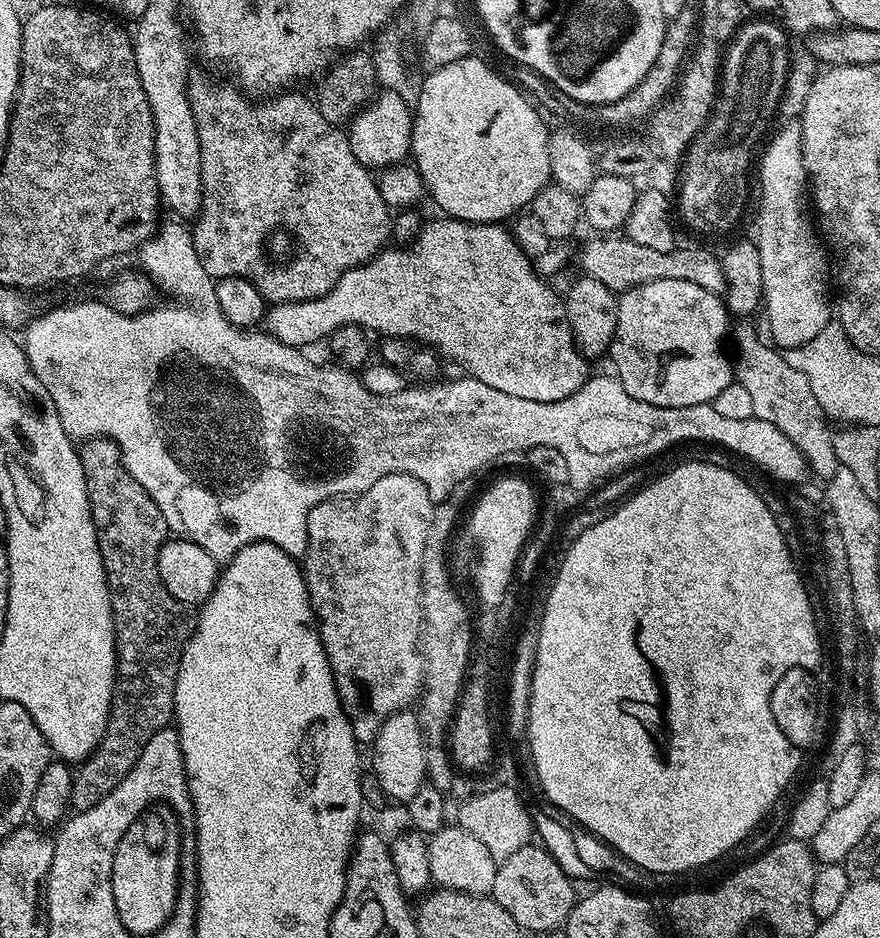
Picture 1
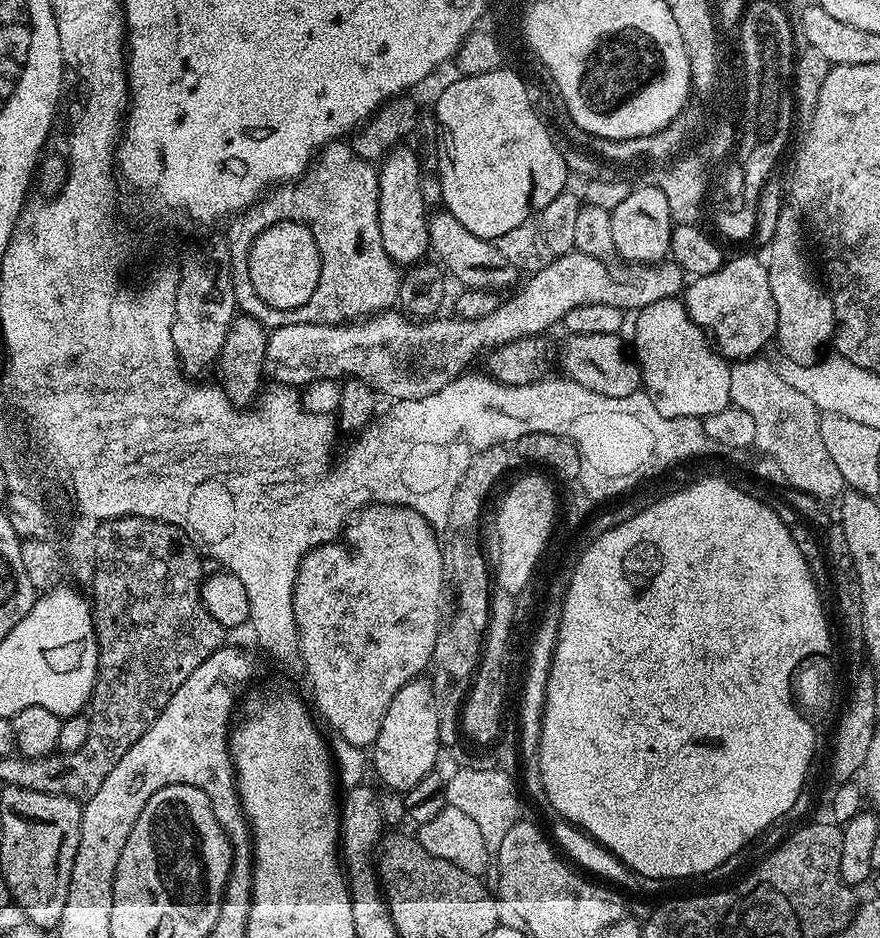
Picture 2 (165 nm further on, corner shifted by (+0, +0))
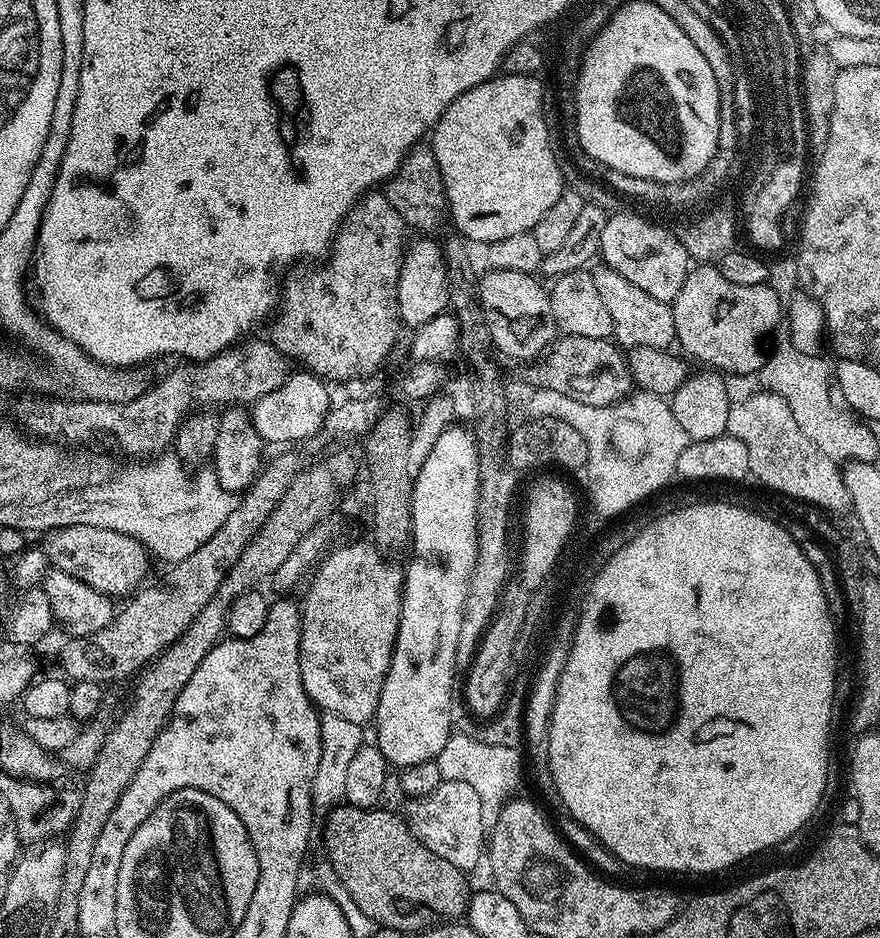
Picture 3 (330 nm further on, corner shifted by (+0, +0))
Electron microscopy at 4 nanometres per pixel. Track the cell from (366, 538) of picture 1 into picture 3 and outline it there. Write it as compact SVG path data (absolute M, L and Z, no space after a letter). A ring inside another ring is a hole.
M372 542L333 547L315 569L316 577L302 599L300 617L300 669L302 686L317 709L338 714L348 724L367 725L375 717L382 686L390 671L400 607L404 597L404 568L388 564L389 557Z

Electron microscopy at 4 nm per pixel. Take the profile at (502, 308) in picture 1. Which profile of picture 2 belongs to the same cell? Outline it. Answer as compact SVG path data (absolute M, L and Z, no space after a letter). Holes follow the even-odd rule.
M578 334L569 335L567 339L560 348L560 368L564 371L561 373L567 379L586 386L586 390L594 390L594 394L606 394L606 398L626 398L641 391L640 365L630 355L626 344L624 349L619 335Z

